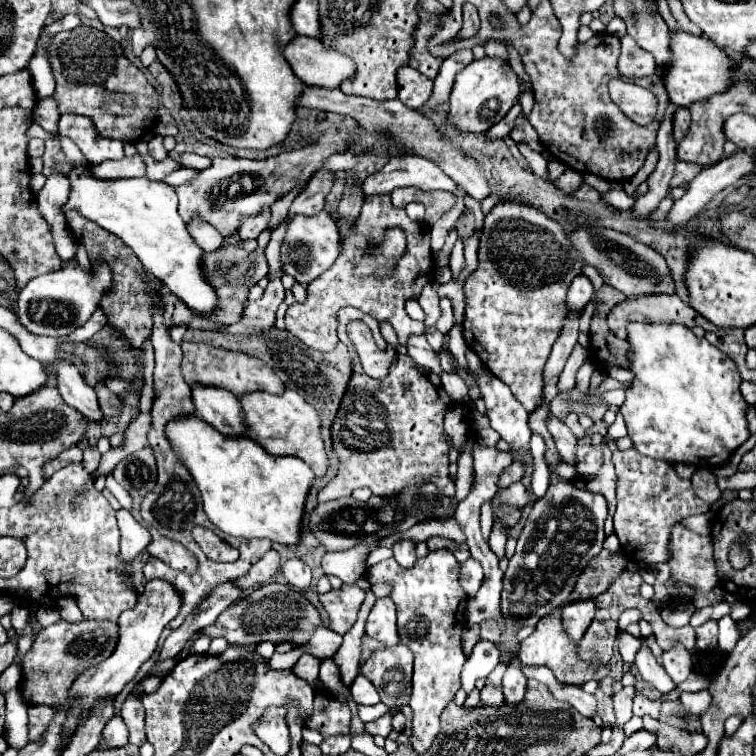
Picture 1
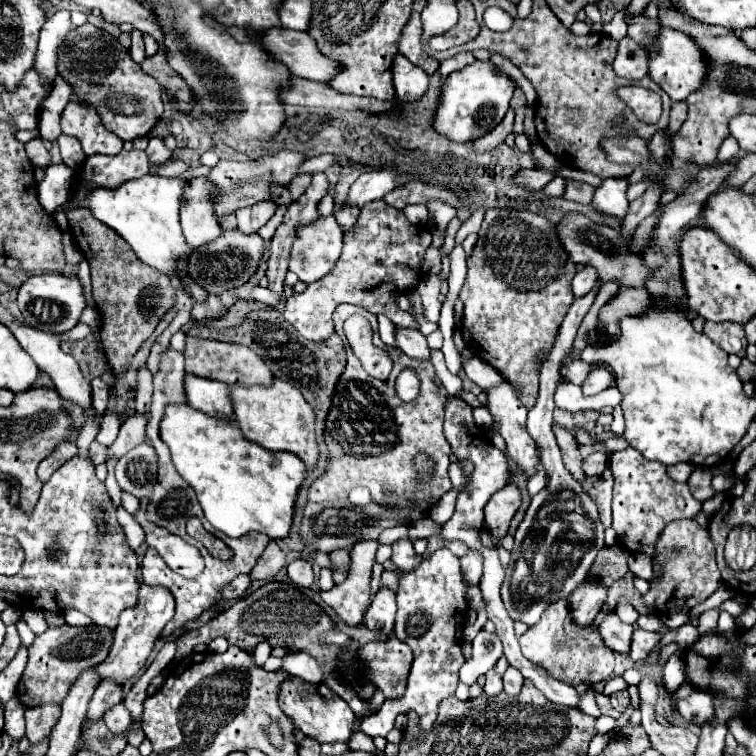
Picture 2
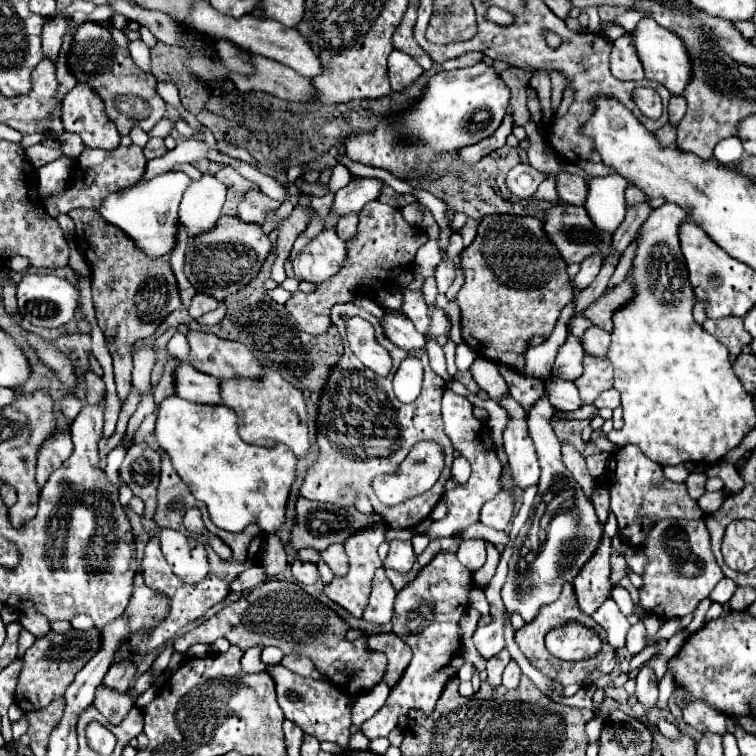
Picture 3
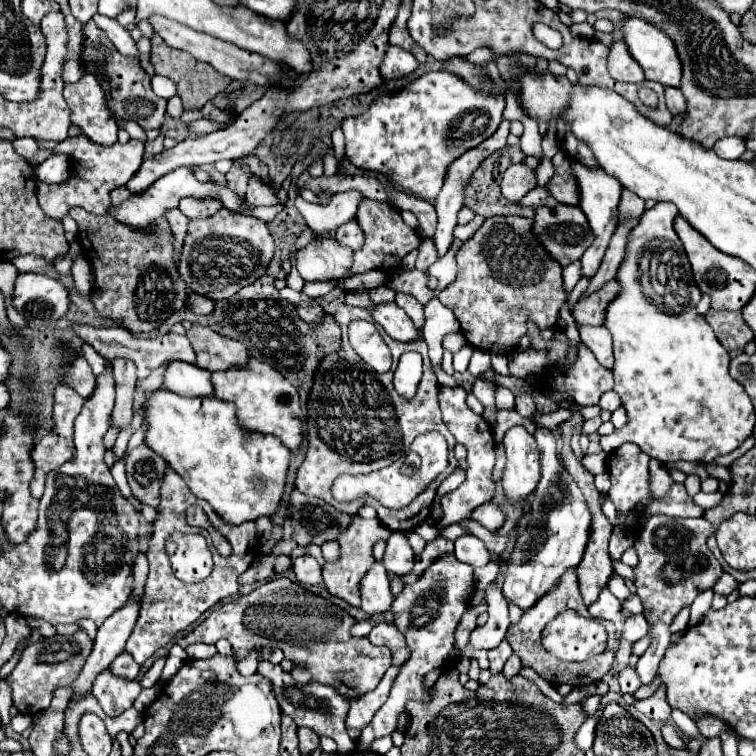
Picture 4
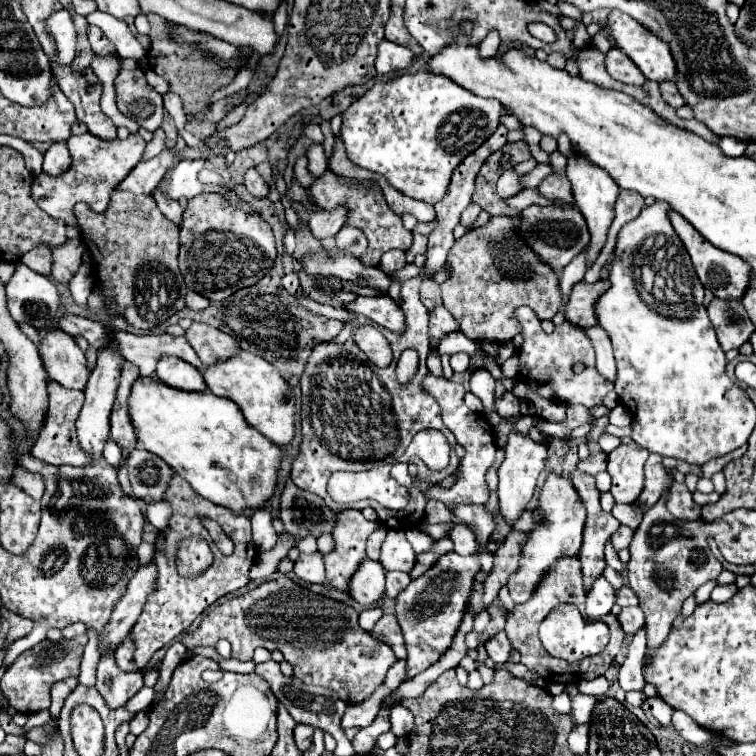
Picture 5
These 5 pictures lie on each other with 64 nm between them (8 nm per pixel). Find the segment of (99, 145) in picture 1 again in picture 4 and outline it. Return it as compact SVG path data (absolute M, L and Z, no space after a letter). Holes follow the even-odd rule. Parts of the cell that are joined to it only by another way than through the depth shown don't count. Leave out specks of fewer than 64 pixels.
M84 74L76 84L66 84L64 100L70 108L70 124L78 126L82 136L100 146L118 142L118 126L106 108L104 92L96 76Z

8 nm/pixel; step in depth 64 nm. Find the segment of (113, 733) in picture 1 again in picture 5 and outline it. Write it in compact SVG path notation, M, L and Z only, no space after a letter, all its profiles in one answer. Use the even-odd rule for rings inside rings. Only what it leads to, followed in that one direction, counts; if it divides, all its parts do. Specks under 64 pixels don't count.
M102 656L96 670L94 688L110 710L126 706L126 702L142 688L142 674L126 674L116 666L114 656Z

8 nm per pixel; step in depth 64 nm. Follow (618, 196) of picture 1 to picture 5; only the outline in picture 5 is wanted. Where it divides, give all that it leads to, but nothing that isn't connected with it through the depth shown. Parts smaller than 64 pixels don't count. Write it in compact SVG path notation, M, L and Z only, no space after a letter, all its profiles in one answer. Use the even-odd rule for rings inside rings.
M572 154L568 156L568 166L566 166L566 174L568 174L568 180L572 184L572 192L574 192L574 200L576 200L576 208L582 212L582 216L586 218L588 222L588 230L592 234L592 240L590 240L590 246L586 250L586 266L590 268L594 264L594 260L598 258L600 250L604 248L606 244L606 234L608 234L608 228L614 220L614 202L618 198L618 192L620 188L616 186L616 182L612 182L612 178L608 178L608 172L600 170L596 164L588 162L586 158L580 158L578 154Z

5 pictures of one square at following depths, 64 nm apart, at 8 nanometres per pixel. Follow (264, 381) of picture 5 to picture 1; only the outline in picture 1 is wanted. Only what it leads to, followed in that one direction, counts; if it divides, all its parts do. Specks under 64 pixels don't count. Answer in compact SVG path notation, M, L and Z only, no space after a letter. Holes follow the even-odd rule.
M286 390L282 396L272 394L248 394L240 398L240 404L246 412L248 438L258 442L272 456L296 456L304 460L316 476L324 476L328 470L328 454L324 440L320 436L320 418L318 412L294 390Z

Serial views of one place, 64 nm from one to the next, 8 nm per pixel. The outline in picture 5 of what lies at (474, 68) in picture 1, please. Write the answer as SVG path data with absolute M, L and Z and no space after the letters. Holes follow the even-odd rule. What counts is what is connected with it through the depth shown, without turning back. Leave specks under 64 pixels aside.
M418 72L394 78L386 84L374 84L360 100L342 114L342 140L348 158L366 170L386 176L390 186L402 194L434 204L444 198L452 170L464 156L484 144L500 124L502 104L498 100L480 98L450 78L432 72Z

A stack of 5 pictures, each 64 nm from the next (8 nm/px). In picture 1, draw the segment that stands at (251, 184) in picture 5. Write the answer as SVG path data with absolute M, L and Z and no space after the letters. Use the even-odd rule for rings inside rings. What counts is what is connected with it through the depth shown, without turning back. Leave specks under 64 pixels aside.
M264 210L264 214L256 214L256 218L244 218L240 230L238 230L238 238L240 240L256 240L268 226L270 220L270 210Z

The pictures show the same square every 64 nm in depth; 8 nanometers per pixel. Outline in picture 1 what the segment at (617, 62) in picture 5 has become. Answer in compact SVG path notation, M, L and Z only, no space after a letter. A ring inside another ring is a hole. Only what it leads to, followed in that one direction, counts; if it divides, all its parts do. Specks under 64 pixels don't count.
M624 36L618 70L622 76L636 80L642 76L652 76L656 72L656 64L654 64L652 54L642 50L630 36Z

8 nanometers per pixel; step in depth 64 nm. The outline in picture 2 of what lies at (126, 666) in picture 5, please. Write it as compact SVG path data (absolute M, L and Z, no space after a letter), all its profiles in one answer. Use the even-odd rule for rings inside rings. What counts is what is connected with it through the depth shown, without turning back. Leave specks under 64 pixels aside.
M110 680L108 682L102 682L98 688L96 688L96 694L92 696L92 702L88 706L88 712L86 712L86 718L82 722L82 730L84 730L84 724L88 720L102 720L106 710L110 710L114 704L118 704L122 700L122 686L116 686L112 684Z

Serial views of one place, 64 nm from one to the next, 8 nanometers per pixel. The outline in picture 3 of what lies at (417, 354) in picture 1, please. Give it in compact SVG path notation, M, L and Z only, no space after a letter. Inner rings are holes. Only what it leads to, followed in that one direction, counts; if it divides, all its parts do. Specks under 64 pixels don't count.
M388 310L382 324L388 334L388 340L392 340L392 344L396 344L398 348L402 348L406 352L426 350L424 334L420 334L408 318L400 318L400 312Z

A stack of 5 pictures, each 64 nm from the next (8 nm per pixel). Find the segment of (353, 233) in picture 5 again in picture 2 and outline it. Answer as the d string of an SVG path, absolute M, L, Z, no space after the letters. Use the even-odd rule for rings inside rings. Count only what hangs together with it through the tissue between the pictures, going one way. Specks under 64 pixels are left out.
M342 206L342 208L336 212L336 220L338 220L338 224L342 226L342 230L348 232L348 230L356 224L358 214L360 214L360 208L356 208L356 206Z

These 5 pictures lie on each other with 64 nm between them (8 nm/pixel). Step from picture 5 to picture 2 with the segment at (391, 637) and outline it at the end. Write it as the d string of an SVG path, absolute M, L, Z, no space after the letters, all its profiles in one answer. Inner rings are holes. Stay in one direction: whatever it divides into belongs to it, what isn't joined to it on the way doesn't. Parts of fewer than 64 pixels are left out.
M396 636L366 644L360 650L360 664L366 666L366 678L384 694L386 700L404 696L412 666L412 650Z

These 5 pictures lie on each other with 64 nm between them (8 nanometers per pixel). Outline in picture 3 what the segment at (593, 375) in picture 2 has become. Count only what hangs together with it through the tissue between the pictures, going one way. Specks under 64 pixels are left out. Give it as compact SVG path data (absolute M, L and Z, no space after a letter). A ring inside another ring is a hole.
M584 358L584 374L576 380L580 398L586 404L592 404L596 396L612 388L612 364L602 358Z

